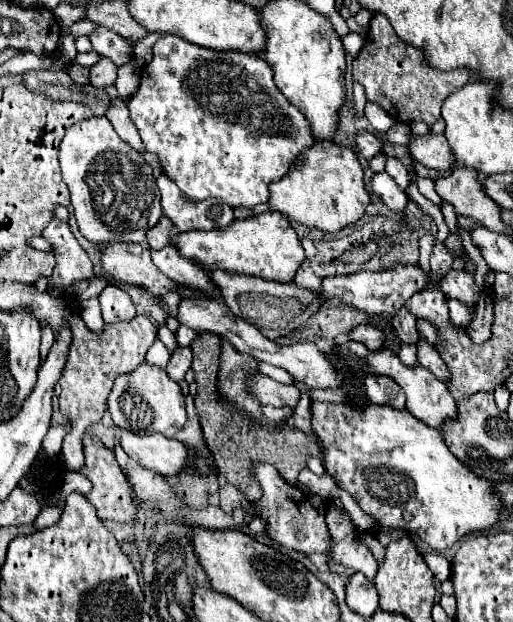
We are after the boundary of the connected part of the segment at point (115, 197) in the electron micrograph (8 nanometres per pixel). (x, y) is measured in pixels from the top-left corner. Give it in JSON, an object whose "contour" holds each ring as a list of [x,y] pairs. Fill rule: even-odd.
{"contour":[[[91,117],[73,125],[61,141],[59,163],[63,181],[71,191],[79,231],[93,245],[113,241],[143,243],[147,231],[161,219],[159,189],[149,163],[141,153],[119,139],[105,117]]]}

